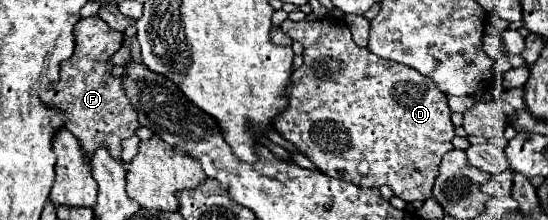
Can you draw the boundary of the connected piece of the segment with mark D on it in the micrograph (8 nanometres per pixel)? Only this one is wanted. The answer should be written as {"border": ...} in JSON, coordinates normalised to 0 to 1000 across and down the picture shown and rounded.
{"border":[[[597,77],[597,86],[589,86],[589,105],[586,105],[586,95],[560,95],[560,86],[557,86],[557,95],[546,95],[546,105],[535,105],[535,95],[524,86],[524,95],[513,105],[513,132],[516,132],[516,150],[527,159],[535,186],[546,186],[546,195],[553,205],[553,223],[557,223],[557,232],[553,232],[557,286],[553,286],[542,323],[535,323],[535,341],[531,341],[531,359],[527,359],[527,386],[520,395],[524,486],[498,541],[502,595],[505,595],[513,623],[520,623],[527,650],[535,650],[582,777],[589,777],[589,786],[597,786],[597,795],[604,795],[604,805],[622,805],[626,823],[648,832],[648,841],[655,841],[655,850],[684,850],[684,859],[692,859],[692,850],[706,841],[706,850],[714,850],[714,868],[717,868],[724,895],[732,895],[732,905],[743,914],[743,923],[761,914],[761,905],[765,905],[765,914],[783,905],[783,895],[786,895],[790,814],[797,805],[801,741],[805,741],[808,705],[827,677],[823,632],[830,623],[830,568],[823,559],[823,495],[819,495],[819,477],[816,477],[816,441],[801,414],[801,395],[797,395],[790,368],[783,368],[779,350],[772,350],[768,332],[761,332],[757,314],[743,305],[743,295],[728,295],[728,286],[721,286],[721,277],[695,268],[695,259],[688,259],[684,241],[677,241],[670,214],[651,214],[648,186],[641,177],[637,123],[633,123],[626,95],[619,95],[619,86]]]}

